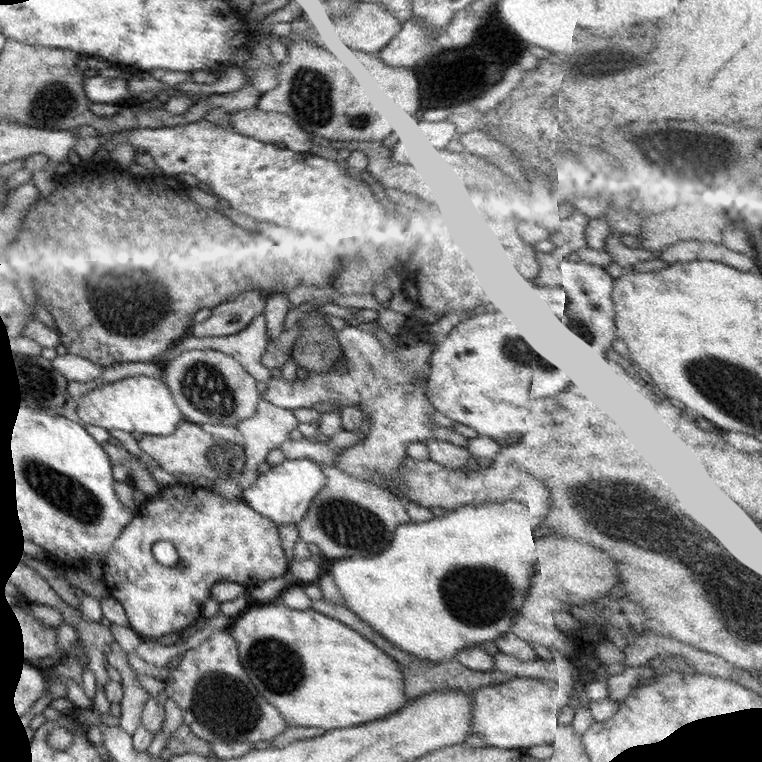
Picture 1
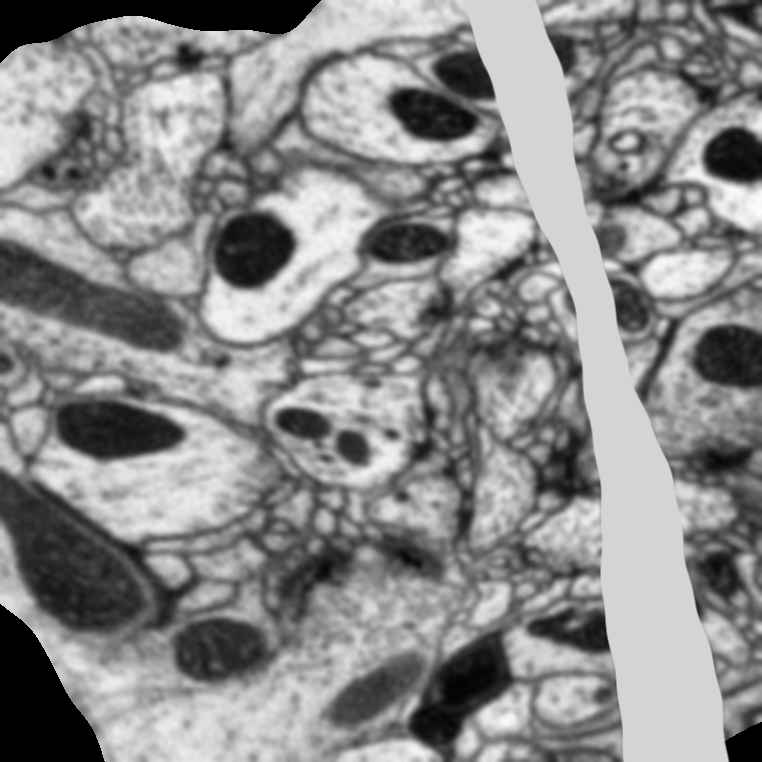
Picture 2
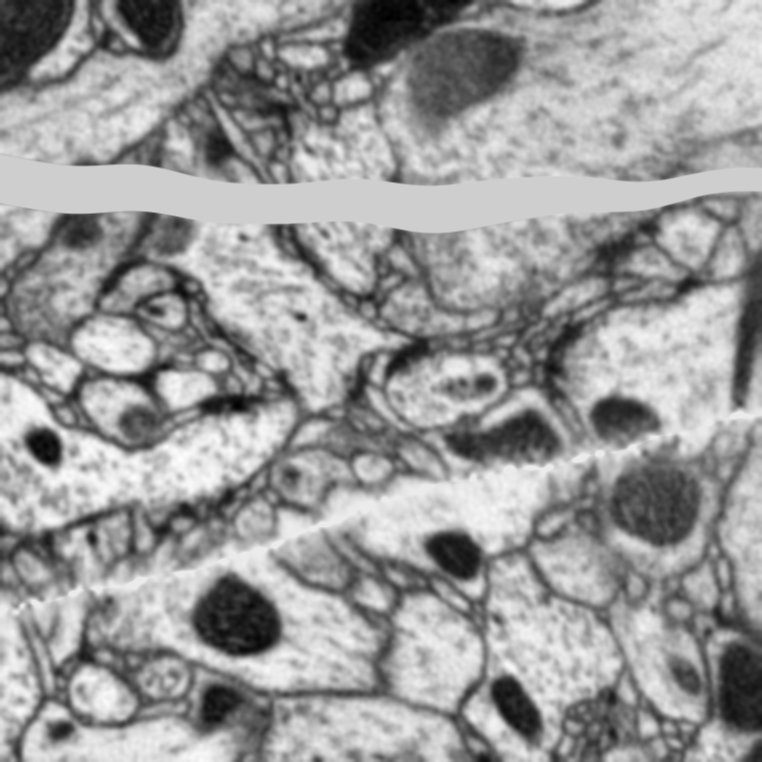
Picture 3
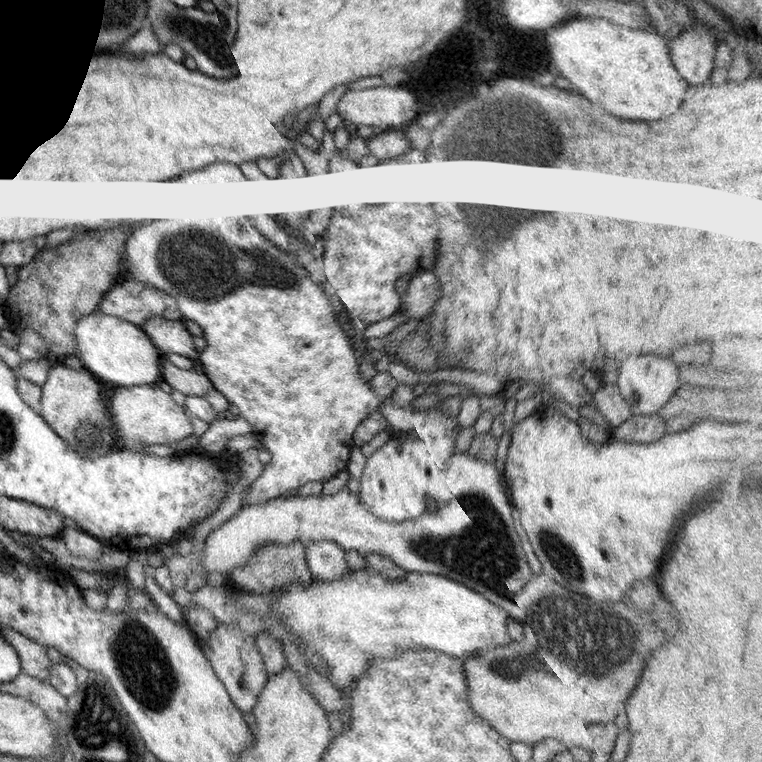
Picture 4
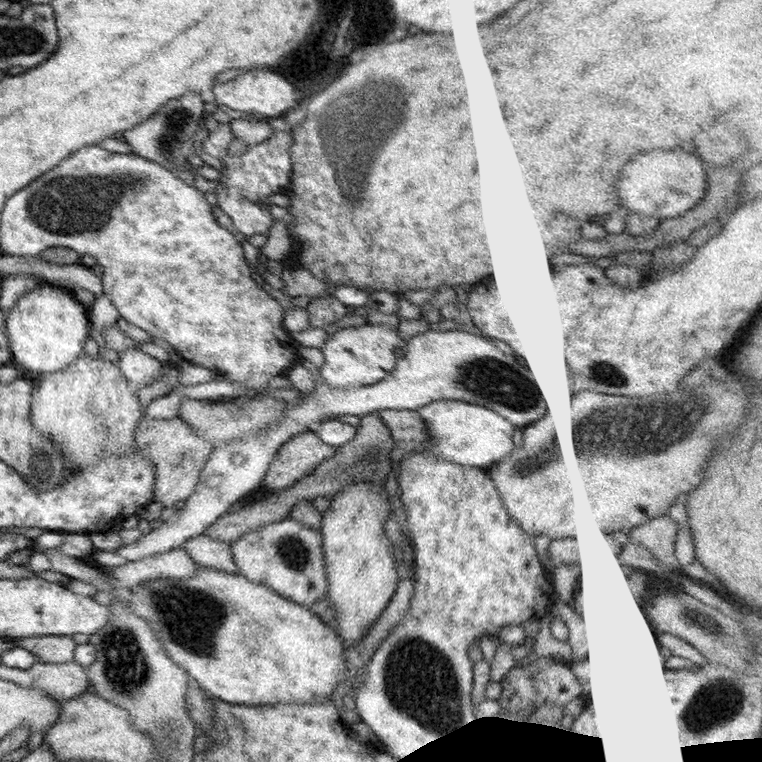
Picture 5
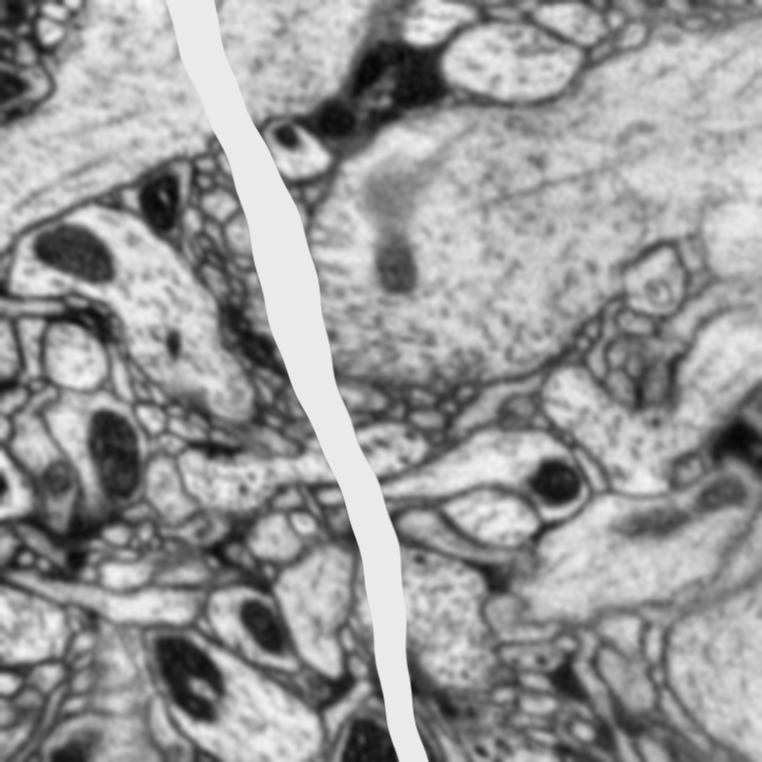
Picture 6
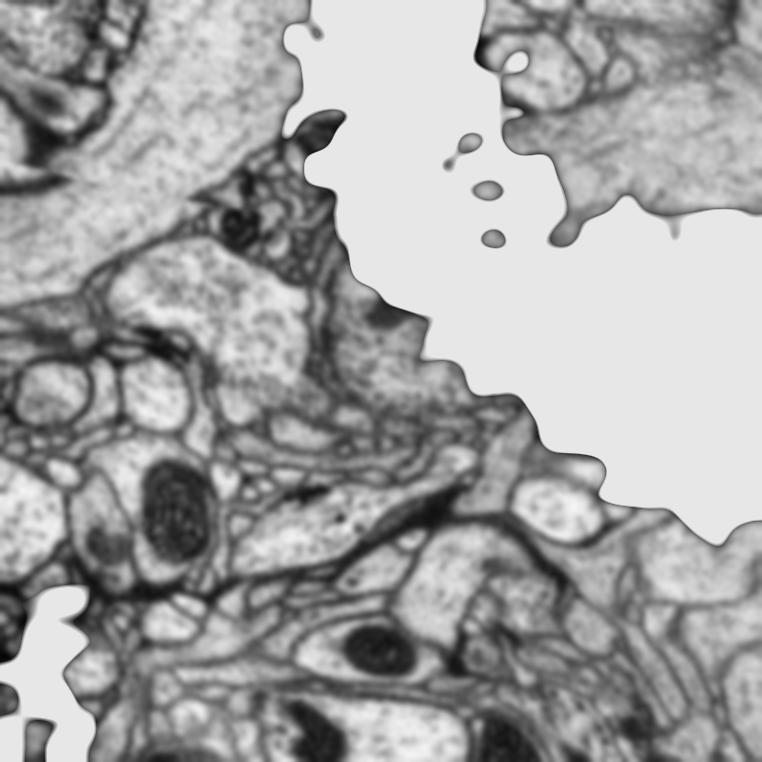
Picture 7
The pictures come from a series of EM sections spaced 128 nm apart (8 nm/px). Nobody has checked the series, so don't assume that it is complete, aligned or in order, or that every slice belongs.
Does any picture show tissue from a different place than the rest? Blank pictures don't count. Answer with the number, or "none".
none

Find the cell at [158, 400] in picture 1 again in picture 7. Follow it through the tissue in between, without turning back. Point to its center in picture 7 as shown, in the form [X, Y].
[156, 395]

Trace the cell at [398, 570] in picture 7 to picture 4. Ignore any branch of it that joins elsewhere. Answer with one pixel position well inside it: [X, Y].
[268, 568]

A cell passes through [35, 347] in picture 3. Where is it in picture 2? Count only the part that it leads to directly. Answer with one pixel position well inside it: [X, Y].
[697, 221]

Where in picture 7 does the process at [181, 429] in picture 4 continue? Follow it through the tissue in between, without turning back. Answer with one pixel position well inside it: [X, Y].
[163, 491]

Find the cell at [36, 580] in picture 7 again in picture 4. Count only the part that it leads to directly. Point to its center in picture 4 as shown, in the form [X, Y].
[11, 514]

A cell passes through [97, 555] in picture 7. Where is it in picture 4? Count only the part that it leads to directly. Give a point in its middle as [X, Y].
[72, 402]

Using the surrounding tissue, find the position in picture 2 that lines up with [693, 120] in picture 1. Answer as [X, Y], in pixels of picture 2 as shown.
[245, 687]

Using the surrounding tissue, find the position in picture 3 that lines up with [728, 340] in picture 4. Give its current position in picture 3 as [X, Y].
[760, 138]

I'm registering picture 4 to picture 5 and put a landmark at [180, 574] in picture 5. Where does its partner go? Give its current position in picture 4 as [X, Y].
[162, 630]

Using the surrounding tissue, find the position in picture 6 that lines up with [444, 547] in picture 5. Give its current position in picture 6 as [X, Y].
[415, 637]

